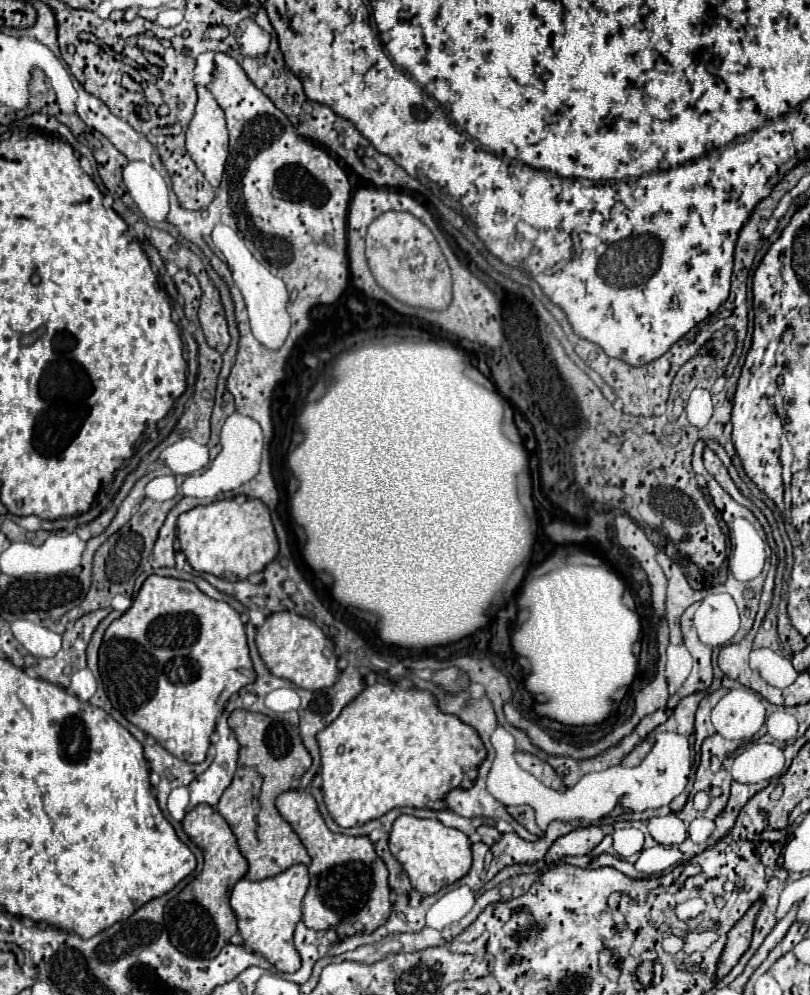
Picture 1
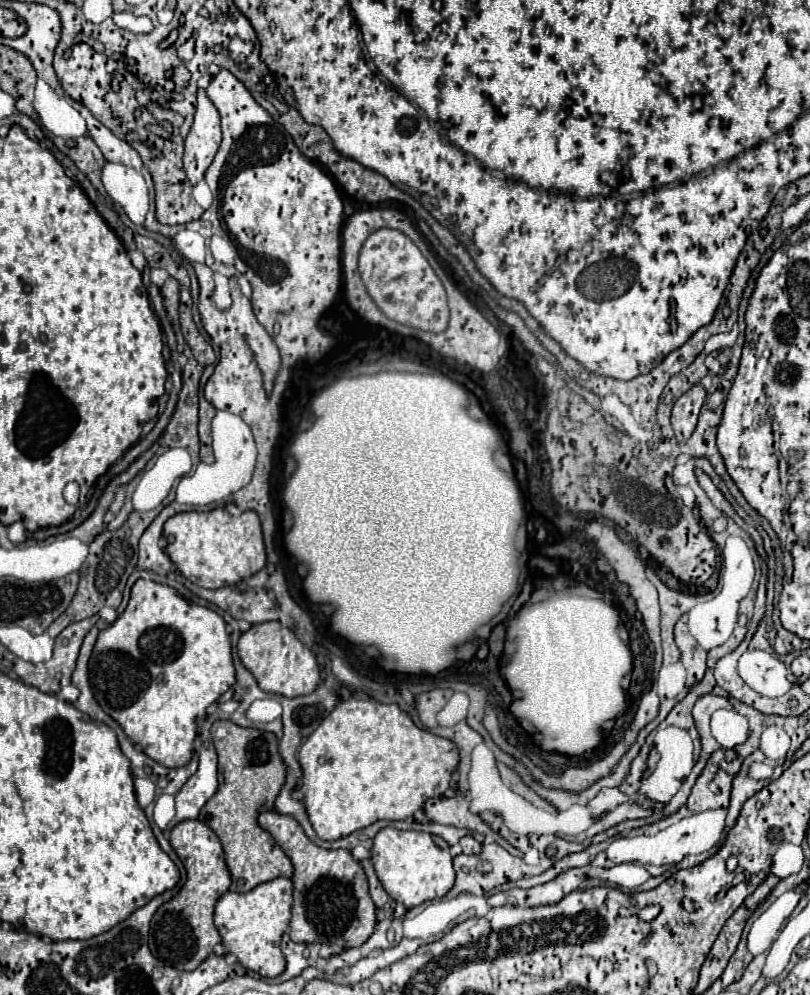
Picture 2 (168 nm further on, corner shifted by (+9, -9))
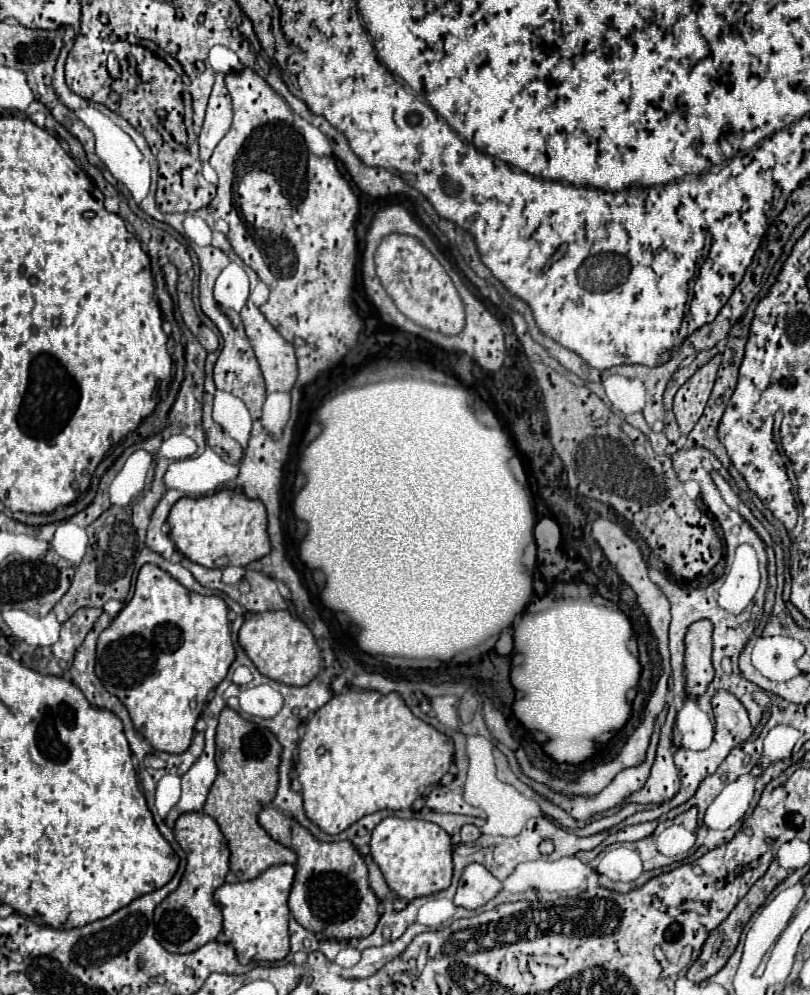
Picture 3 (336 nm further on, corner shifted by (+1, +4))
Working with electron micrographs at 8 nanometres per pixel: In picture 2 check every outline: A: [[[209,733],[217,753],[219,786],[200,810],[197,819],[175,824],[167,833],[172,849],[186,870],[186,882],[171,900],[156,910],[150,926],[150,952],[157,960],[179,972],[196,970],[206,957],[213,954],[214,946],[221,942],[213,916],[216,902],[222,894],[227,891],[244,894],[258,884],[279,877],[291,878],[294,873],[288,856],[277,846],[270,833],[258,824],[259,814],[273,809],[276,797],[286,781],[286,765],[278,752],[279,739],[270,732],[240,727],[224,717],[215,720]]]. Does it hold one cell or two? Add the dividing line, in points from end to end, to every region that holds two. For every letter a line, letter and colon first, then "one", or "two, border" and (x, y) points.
A: two, border (196, 819), (202, 821), (221, 843), (225, 866), (231, 879), (228, 886), (229, 890)

